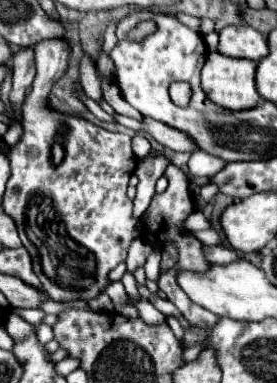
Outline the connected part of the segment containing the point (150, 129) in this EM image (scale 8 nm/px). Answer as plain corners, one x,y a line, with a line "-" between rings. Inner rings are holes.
115,115
115,121
119,125
125,125
133,131
141,131
147,137
153,137
155,141
159,141
163,147
169,147
173,151
197,151
199,145
195,143
195,139
179,129
173,129
169,125
163,125
161,121
153,121
151,117
143,117
141,121
125,117
125,115

